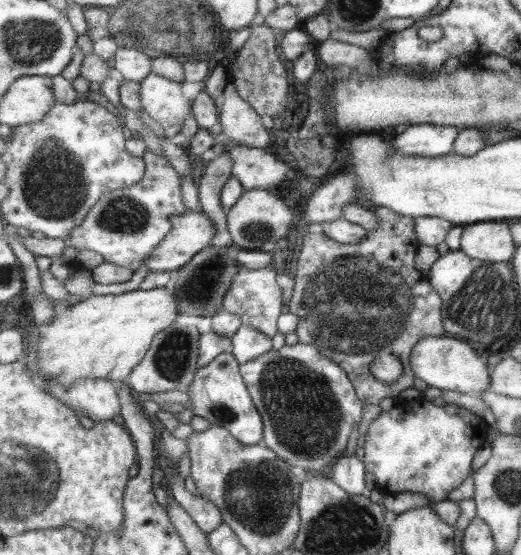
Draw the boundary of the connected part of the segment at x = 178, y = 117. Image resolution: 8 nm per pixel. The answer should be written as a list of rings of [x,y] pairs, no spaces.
[[[155,72],[142,84],[146,111],[161,124],[165,136],[171,139],[183,130],[187,114],[192,112],[192,101],[181,93],[181,82]]]

